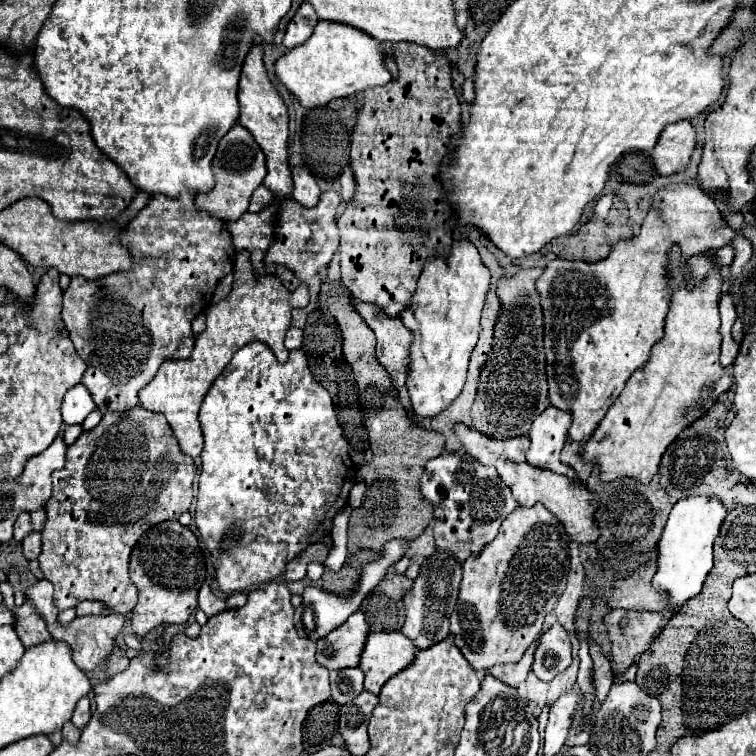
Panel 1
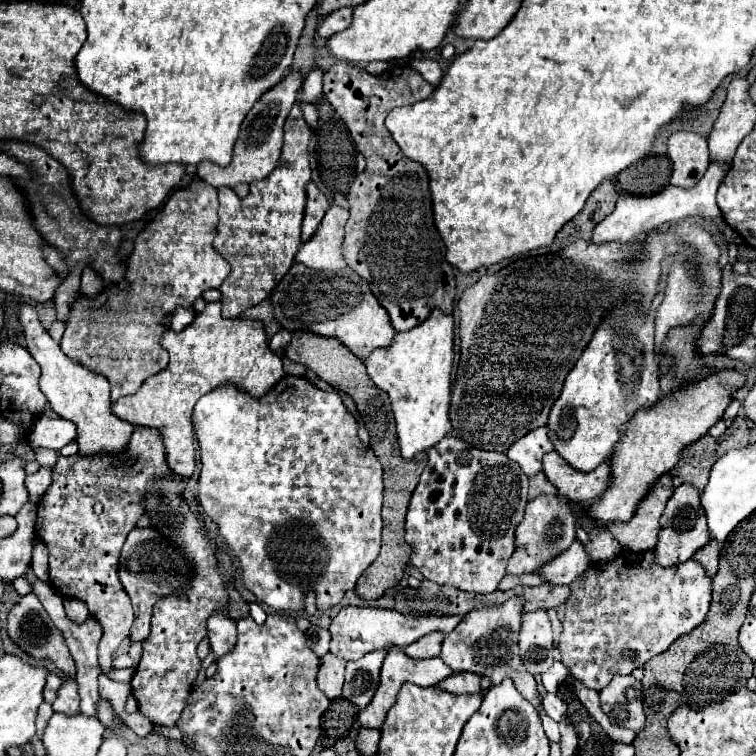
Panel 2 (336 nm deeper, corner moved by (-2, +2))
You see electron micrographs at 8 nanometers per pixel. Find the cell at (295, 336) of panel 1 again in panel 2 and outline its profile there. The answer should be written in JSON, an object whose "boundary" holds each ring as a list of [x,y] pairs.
{"boundary":[[[279,330],[279,332],[271,338],[269,348],[271,348],[271,350],[279,350],[279,348],[287,346],[287,344],[289,344],[289,340],[291,340],[291,334],[289,334],[287,330]]]}

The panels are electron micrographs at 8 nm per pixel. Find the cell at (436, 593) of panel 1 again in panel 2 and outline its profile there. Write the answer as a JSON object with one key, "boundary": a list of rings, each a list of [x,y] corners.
{"boundary":[[[427,634],[425,638],[419,638],[417,642],[409,644],[403,648],[403,652],[409,658],[435,658],[441,652],[441,642],[443,642],[443,634]]]}

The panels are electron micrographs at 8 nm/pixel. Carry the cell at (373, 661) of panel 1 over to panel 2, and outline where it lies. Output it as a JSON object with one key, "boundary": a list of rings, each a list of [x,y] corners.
{"boundary":[[[391,646],[389,648],[389,654],[385,656],[385,662],[383,662],[383,670],[381,670],[381,682],[379,682],[379,688],[371,700],[371,704],[367,708],[361,710],[359,714],[359,724],[363,728],[373,728],[373,730],[381,730],[383,722],[385,722],[385,716],[389,712],[389,708],[393,706],[393,702],[397,700],[397,694],[401,690],[401,686],[405,682],[413,682],[417,686],[423,686],[423,688],[429,688],[429,686],[435,686],[439,684],[441,680],[445,680],[447,676],[451,676],[453,670],[441,660],[441,658],[427,658],[427,660],[413,660],[409,656],[405,656],[405,652],[401,648],[395,648]]]}

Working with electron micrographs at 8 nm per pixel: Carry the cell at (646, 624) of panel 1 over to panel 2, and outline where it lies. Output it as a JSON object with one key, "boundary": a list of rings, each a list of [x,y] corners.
{"boundary":[[[619,552],[609,562],[593,562],[583,576],[569,584],[571,594],[565,608],[563,630],[559,638],[561,662],[587,688],[603,690],[615,674],[631,674],[657,654],[663,654],[677,638],[697,628],[711,604],[711,578],[697,560],[663,568],[655,562],[655,552]]]}

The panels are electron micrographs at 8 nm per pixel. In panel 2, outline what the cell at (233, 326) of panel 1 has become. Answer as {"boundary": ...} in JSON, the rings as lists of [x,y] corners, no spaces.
{"boundary":[[[209,302],[181,332],[165,330],[161,346],[169,352],[167,368],[149,378],[137,394],[113,402],[111,410],[129,424],[157,430],[163,436],[167,466],[175,474],[189,478],[195,470],[196,445],[191,416],[197,400],[227,382],[251,398],[261,398],[283,378],[283,364],[281,358],[269,350],[261,322],[225,320],[219,302]]]}

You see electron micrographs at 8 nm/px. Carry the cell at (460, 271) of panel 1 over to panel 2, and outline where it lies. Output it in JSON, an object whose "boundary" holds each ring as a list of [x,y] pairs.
{"boundary":[[[433,310],[417,328],[395,334],[391,346],[373,350],[365,360],[365,370],[377,388],[389,394],[401,456],[405,460],[433,448],[451,430],[451,368],[453,368],[453,316]]]}

